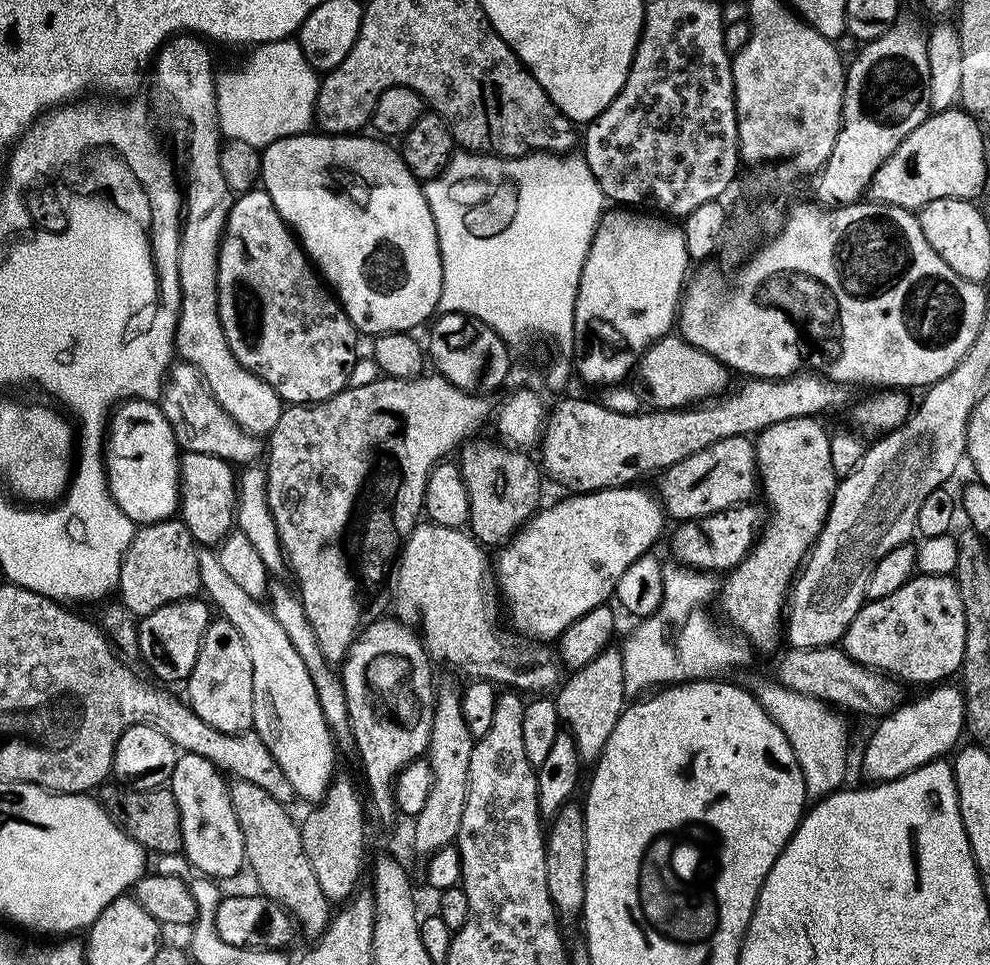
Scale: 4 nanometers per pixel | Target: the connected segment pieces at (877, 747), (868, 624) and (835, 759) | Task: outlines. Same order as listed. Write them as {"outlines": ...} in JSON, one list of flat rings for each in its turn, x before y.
{"outlines":[[[944,682,925,691,928,692,925,696,900,704,879,721,881,724,873,730,864,748,864,772,869,781,897,780,923,764,941,759,945,755,943,752,951,753,957,747,956,739,965,731,966,697,959,687,950,685]],[[916,574,898,590,894,590,894,594,881,600,868,600,844,632,842,649,854,663,884,673,905,685,932,686,952,678,948,676,955,677,964,665,966,650,966,610,962,610,962,594,958,594,955,579,952,576]],[[752,676,746,681,746,687,767,716,786,735,802,770,805,797,815,802,839,791,848,760,848,728,838,716,840,714,827,702,788,689,773,679]]]}

